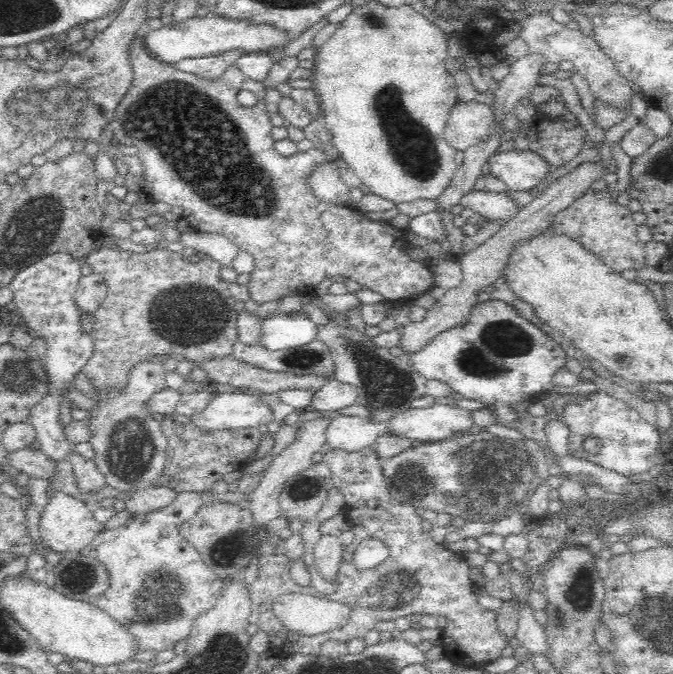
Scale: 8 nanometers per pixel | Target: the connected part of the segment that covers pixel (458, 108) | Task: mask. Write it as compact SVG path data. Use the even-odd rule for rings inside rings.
M475 100L472 102L457 101L448 115L443 135L456 150L465 151L489 131L487 128L492 121L493 116L490 114L490 109L486 103Z

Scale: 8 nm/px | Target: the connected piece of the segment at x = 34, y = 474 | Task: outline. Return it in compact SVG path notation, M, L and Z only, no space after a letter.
M20 448L14 452L6 452L2 462L30 478L49 479L53 476L56 463L50 463L42 452L35 449Z

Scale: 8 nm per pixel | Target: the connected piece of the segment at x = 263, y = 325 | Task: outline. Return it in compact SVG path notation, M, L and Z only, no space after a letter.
M271 312L266 318L261 317L257 344L274 351L296 348L314 341L315 326L302 312Z

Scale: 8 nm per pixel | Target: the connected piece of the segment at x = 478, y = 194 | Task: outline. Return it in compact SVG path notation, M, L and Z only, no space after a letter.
M470 189L460 197L459 203L462 207L470 208L484 216L485 220L490 221L502 219L506 222L520 210L520 207L510 199L506 191L495 193Z

